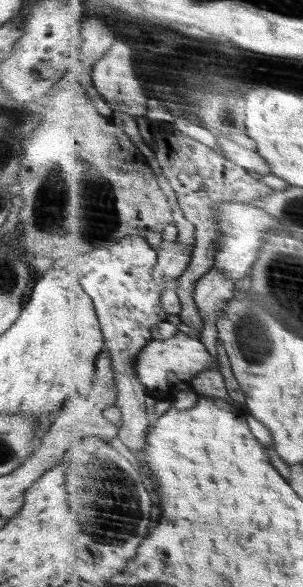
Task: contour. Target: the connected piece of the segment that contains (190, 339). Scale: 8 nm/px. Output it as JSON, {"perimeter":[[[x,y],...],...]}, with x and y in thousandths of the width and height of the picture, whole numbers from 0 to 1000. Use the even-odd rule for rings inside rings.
{"perimeter":[[[601,564],[561,579],[512,578],[455,608],[449,620],[455,642],[479,656],[482,670],[508,675],[518,685],[578,683],[604,664],[634,664],[630,659],[607,658],[611,654],[634,654],[644,642],[710,627],[723,617],[657,572]]]}

